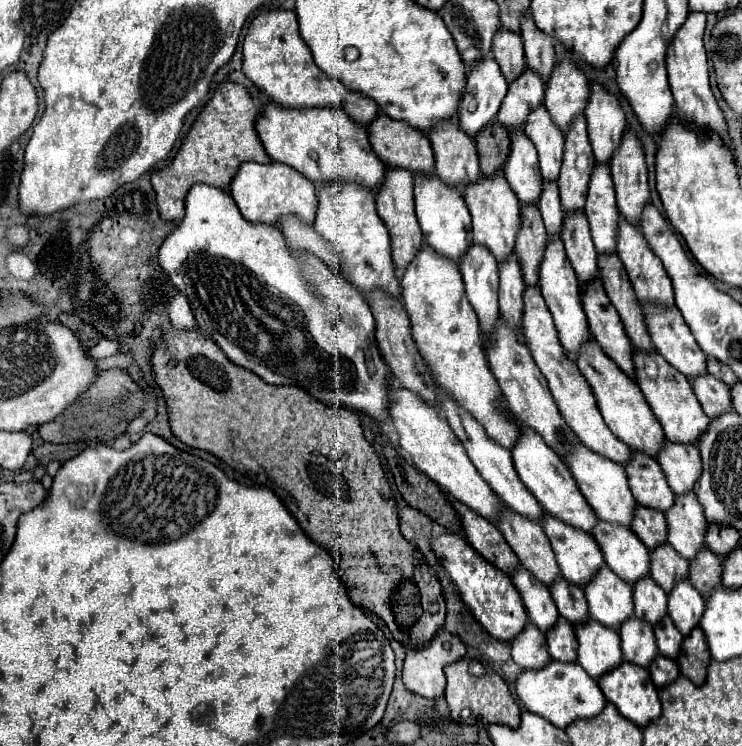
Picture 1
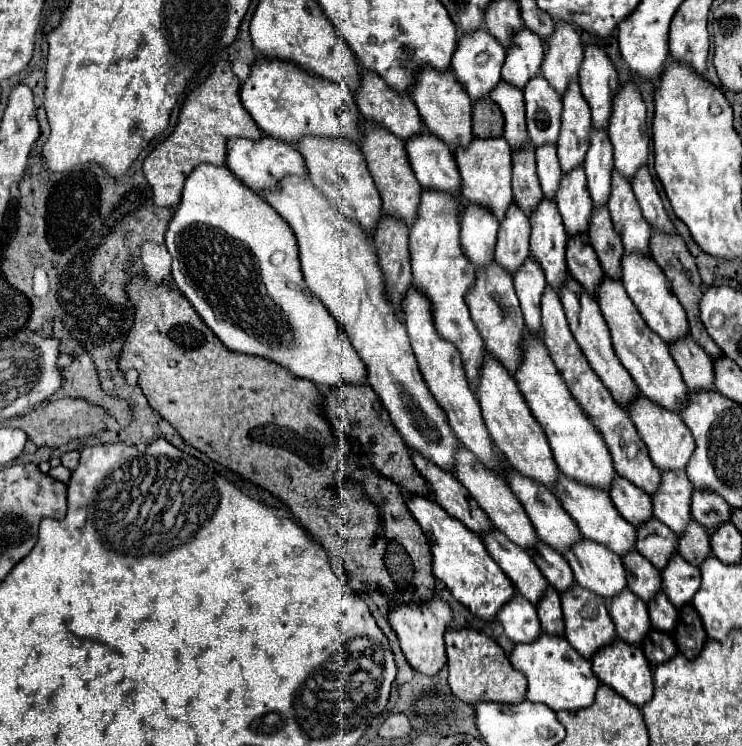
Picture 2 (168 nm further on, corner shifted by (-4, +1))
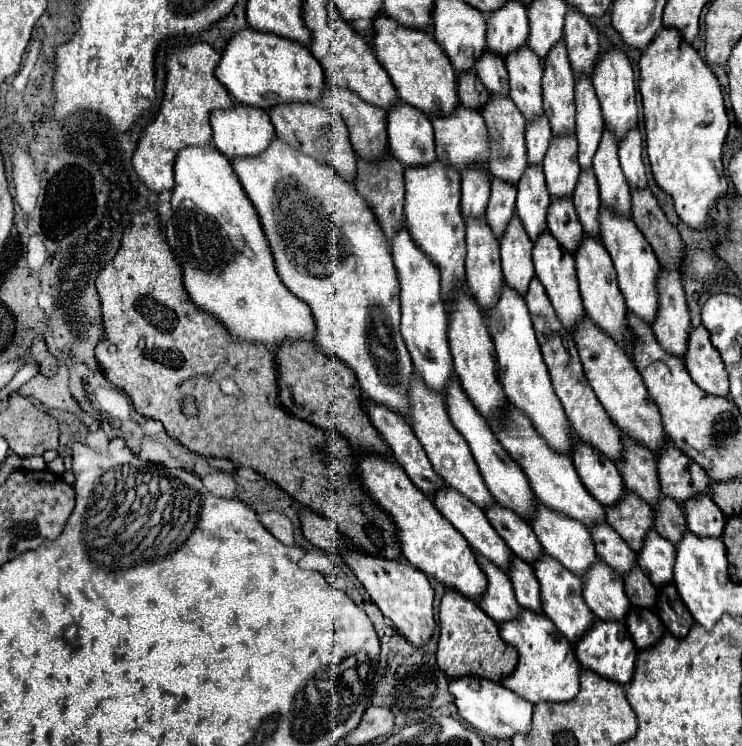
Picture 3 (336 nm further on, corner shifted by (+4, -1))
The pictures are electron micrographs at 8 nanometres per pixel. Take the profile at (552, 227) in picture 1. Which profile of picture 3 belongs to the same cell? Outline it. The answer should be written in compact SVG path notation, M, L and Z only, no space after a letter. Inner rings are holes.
M540 117L538 121L532 121L526 125L526 147L528 147L528 163L540 167L544 161L544 155L548 151L552 133L546 117Z

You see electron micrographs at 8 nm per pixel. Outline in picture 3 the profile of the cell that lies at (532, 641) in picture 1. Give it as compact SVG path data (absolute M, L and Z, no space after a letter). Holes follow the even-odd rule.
M478 555L478 563L488 575L488 589L478 605L496 623L514 621L520 615L520 605L512 593L512 581L508 581L510 577L504 571L496 569L496 565L492 565L486 557Z

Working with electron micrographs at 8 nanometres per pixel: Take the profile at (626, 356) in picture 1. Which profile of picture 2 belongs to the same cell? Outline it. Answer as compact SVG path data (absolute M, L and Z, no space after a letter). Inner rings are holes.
M586 233L568 239L566 263L568 263L568 271L576 277L576 281L588 293L594 295L596 287L600 285L600 279L604 277L604 271L598 263L598 257L596 257Z

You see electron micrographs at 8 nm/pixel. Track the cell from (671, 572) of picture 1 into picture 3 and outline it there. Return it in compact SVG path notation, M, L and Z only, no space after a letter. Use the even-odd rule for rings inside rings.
M626 493L624 499L620 501L620 505L616 507L608 507L606 509L606 517L608 517L608 525L618 531L618 535L628 543L628 547L632 551L640 551L644 537L648 535L648 531L654 527L654 513L650 509L648 503L644 503L642 499L638 499L632 493Z

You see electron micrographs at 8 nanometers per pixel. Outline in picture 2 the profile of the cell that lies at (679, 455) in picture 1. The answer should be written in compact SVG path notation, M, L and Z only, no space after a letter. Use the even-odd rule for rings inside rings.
M636 395L636 399L626 407L640 439L644 441L644 445L648 447L650 459L654 461L654 465L660 471L668 471L668 469L686 469L686 463L690 461L692 453L694 453L694 439L688 431L688 427L684 425L684 421L680 419L680 415L676 411L668 411L664 407L658 407L656 403L652 403L648 397L644 395Z

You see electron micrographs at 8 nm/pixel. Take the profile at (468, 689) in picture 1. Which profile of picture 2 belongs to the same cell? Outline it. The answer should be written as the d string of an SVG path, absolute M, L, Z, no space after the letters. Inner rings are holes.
M448 627L448 633L444 637L446 637L446 657L450 669L448 683L456 697L464 699L470 705L476 701L518 703L524 699L526 679L518 669L512 667L498 641L494 641L484 631L472 627L462 627L462 629Z

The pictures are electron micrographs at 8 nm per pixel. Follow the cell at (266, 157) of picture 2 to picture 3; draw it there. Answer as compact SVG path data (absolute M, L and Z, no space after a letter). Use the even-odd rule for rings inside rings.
M236 105L234 109L212 113L210 125L212 125L212 137L214 137L212 141L216 149L222 155L226 155L230 161L240 159L240 157L258 157L260 153L264 153L264 149L268 149L268 145L276 137L274 125L270 123L268 113L260 109L248 109L244 105Z

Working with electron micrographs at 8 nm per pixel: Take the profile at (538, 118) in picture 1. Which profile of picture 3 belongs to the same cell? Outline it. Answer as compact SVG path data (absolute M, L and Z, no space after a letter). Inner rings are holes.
M522 47L518 53L512 53L506 59L506 69L510 75L510 97L524 115L526 123L532 123L534 119L542 117L544 67L540 65L540 59L528 47Z

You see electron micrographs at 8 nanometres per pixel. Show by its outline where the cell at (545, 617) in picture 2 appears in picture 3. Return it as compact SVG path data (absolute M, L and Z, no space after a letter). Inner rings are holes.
M518 557L516 561L512 561L510 581L514 585L514 593L516 593L520 607L534 611L534 613L542 613L540 583L536 581L536 575L532 573L532 567L526 561L520 561Z

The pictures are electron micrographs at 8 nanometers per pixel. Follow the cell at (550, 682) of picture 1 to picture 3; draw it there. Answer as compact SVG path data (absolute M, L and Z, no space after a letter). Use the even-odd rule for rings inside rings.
M522 609L516 621L500 625L500 637L506 645L512 645L518 651L518 665L504 681L504 685L524 697L530 703L564 703L572 701L580 689L580 663L576 661L574 647L568 645L568 639L548 621L544 613L530 613Z

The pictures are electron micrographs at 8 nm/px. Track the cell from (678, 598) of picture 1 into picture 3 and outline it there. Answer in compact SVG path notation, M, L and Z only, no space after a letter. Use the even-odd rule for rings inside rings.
M654 529L648 533L642 551L638 553L638 567L660 587L664 581L672 581L672 565L676 563L676 547L662 539Z

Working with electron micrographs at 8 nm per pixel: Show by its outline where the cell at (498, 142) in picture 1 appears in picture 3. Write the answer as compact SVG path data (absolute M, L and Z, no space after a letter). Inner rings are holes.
M474 71L462 73L458 77L458 97L464 107L474 109L474 111L482 111L484 105L490 101L488 91L484 89L484 85L480 83Z

